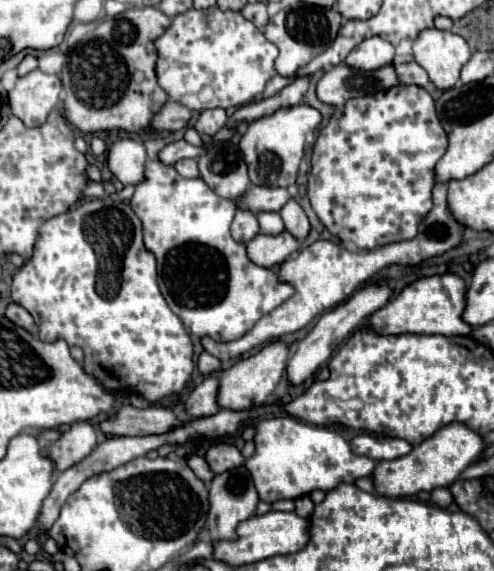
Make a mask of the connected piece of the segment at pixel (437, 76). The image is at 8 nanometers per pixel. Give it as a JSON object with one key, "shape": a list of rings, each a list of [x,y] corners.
{"shape":[[[425,29],[413,41],[415,61],[429,73],[437,89],[451,89],[459,83],[461,67],[469,61],[471,49],[467,41],[451,31]]]}

